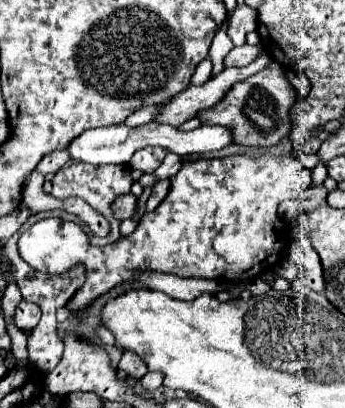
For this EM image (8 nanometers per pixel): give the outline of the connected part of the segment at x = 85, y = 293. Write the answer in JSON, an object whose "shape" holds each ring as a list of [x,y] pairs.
{"shape":[[[289,154],[283,158],[265,156],[231,156],[231,158],[199,158],[183,162],[181,170],[169,178],[171,188],[165,200],[153,210],[147,212],[133,234],[121,236],[117,242],[97,248],[91,246],[83,229],[74,222],[62,221],[59,218],[45,218],[33,224],[19,238],[19,252],[27,264],[41,272],[63,274],[73,268],[77,262],[85,264],[87,280],[79,292],[69,300],[67,308],[77,312],[91,304],[97,296],[105,294],[113,286],[131,280],[135,270],[157,270],[175,274],[181,278],[225,278],[229,282],[245,282],[255,276],[269,272],[279,256],[282,256],[283,242],[288,233],[283,233],[287,225],[277,216],[277,206],[283,200],[293,198],[293,190],[307,190],[311,186],[311,170],[303,168],[301,162]]]}

